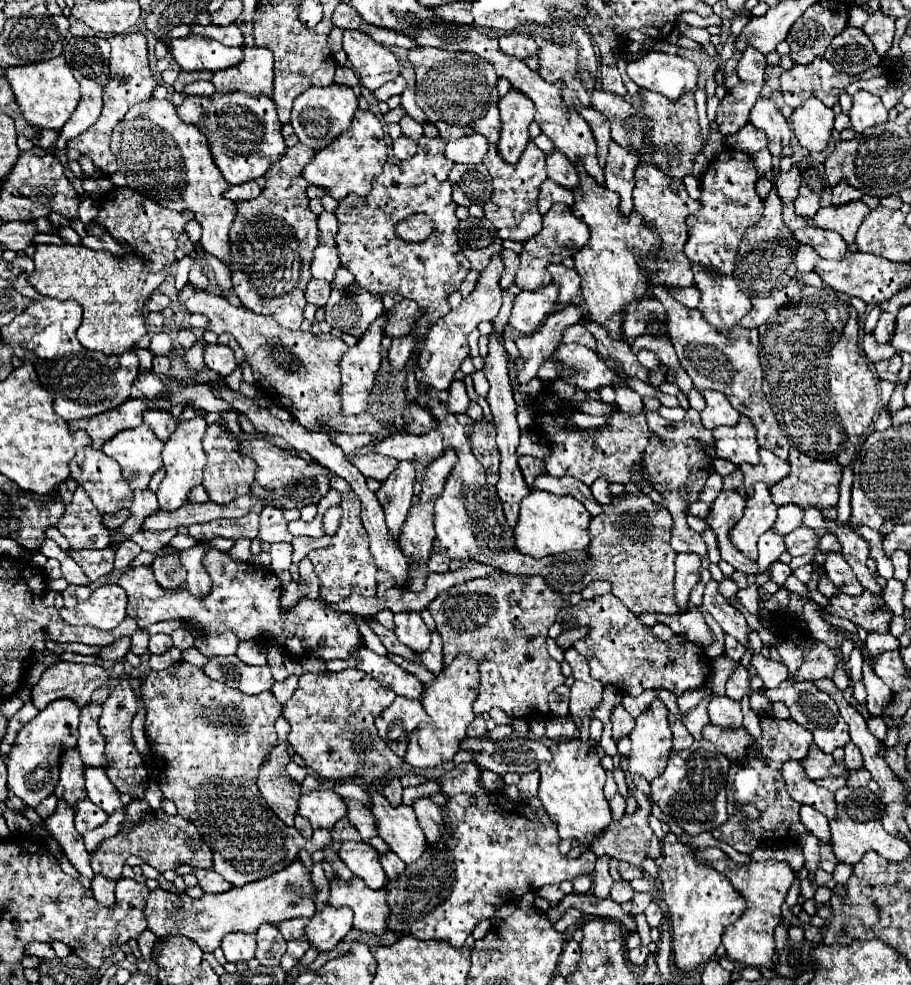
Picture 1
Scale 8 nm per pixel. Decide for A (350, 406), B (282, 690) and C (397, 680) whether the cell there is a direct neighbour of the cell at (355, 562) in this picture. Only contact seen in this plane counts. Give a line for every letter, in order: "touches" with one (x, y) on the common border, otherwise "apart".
A: apart
B: apart
C: apart

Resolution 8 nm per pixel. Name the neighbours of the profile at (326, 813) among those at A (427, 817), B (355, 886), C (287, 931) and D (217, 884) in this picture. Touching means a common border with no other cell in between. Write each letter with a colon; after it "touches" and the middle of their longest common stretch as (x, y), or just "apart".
A: apart
B: apart
C: apart
D: apart

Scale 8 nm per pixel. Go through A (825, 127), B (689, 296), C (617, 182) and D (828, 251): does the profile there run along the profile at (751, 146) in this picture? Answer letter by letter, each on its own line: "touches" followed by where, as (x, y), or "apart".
A: apart
B: apart
C: apart
D: apart

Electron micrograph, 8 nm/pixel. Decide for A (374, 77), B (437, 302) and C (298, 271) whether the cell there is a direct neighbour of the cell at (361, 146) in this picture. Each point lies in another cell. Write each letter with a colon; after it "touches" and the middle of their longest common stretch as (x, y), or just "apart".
A: apart
B: touches (371, 186)
C: touches (303, 169)

